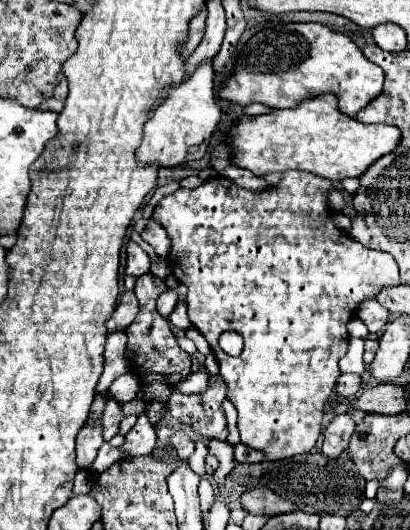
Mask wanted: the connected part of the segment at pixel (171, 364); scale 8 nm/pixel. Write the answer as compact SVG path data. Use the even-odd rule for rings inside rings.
M151 272L139 276L137 282L135 282L135 296L139 298L139 314L127 326L125 332L127 332L127 338L129 338L127 356L131 356L133 372L139 376L141 384L151 382L151 380L163 380L169 386L173 386L173 384L177 384L179 380L183 380L185 376L191 374L191 356L177 344L177 338L175 338L175 334L171 330L171 324L169 324L169 318L161 316L157 312L157 306L155 306L157 298L165 290L167 290L165 282ZM151 376L155 376L155 378L151 378Z

